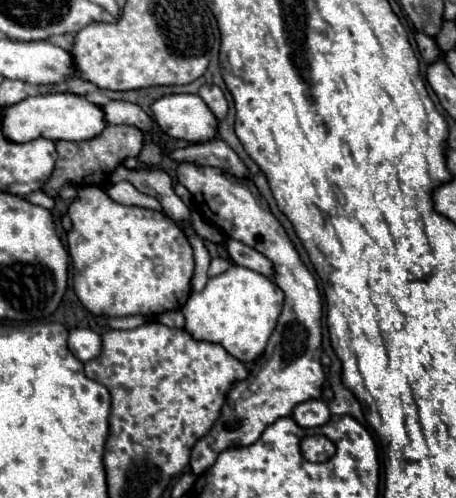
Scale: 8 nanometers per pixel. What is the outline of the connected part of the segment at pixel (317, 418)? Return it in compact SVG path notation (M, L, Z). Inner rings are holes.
M310 399L308 403L300 403L294 407L292 419L296 419L296 423L300 427L320 427L330 419L328 413L328 405L320 399Z

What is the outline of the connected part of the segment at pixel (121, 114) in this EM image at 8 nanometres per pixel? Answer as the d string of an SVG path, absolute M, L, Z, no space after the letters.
M110 101L102 107L106 123L116 123L116 125L136 125L144 129L144 133L150 131L152 119L134 103L128 101Z

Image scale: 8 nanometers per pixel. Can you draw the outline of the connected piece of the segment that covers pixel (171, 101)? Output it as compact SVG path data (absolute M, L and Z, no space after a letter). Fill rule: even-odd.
M168 95L152 103L160 129L182 141L206 143L218 135L218 119L198 95Z

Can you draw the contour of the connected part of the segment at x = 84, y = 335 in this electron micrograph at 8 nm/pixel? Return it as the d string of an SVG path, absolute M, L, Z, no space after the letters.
M72 329L68 337L68 347L80 361L86 363L102 353L102 339L92 329Z

